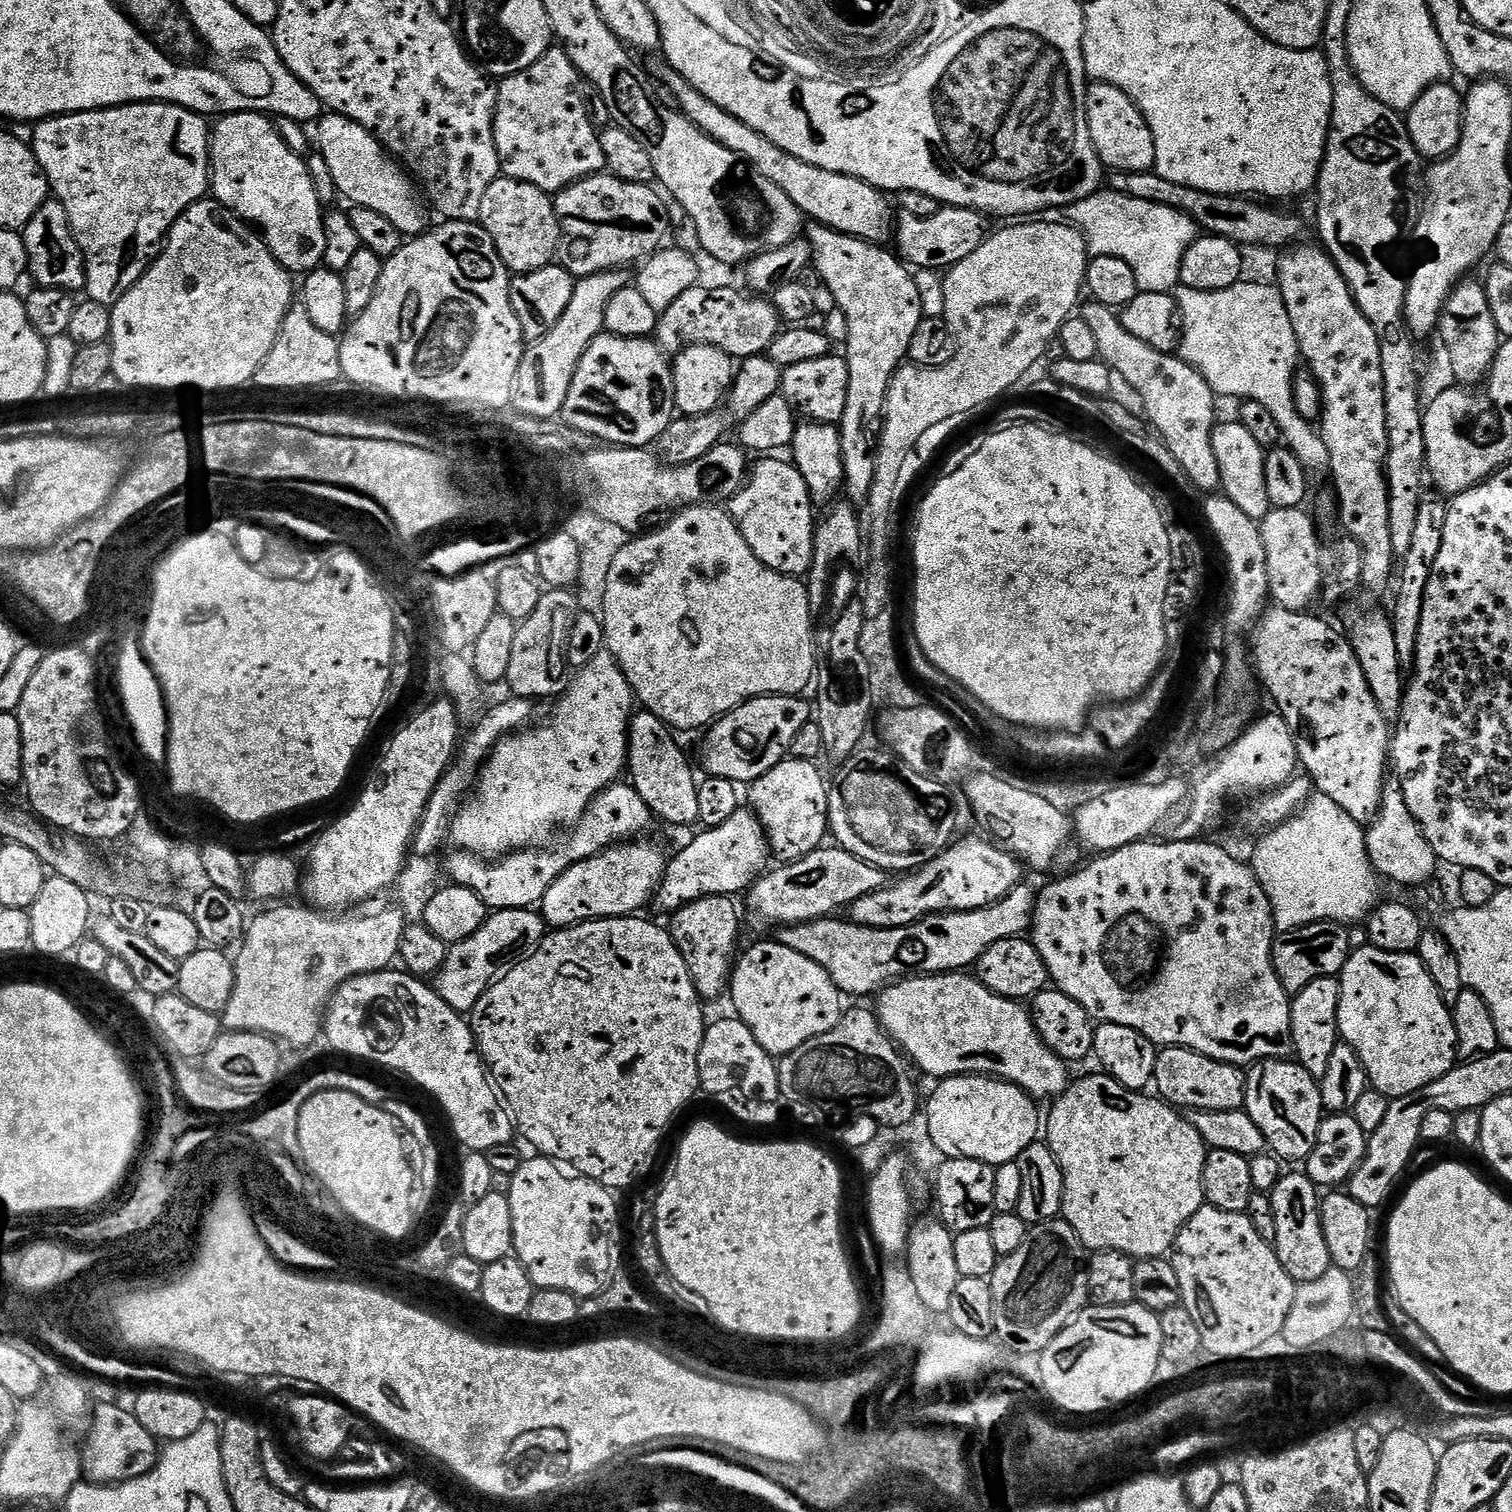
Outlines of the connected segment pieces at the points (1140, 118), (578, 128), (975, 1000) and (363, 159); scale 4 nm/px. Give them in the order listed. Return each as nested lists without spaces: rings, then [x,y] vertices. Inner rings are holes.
[[[1089,83],[1084,105],[1090,138],[1105,169],[1112,172],[1147,172],[1155,165],[1154,138],[1150,134],[1150,126],[1136,103],[1125,92],[1118,90],[1118,86]]]
[[[553,46],[526,70],[505,76],[496,89],[496,113],[494,114],[494,146],[498,150],[500,171],[509,180],[521,180],[538,186],[549,194],[563,192],[572,184],[605,171],[604,155],[598,130],[586,118],[586,106],[582,102],[580,71],[570,62],[563,47]]]
[[[967,971],[958,972],[937,972],[935,974],[917,974],[915,976],[905,976],[903,980],[897,980],[885,987],[879,993],[880,1001],[874,1004],[876,1018],[885,1032],[898,1045],[901,1053],[913,1065],[917,1064],[922,1071],[928,1076],[936,1076],[935,1078],[943,1078],[946,1076],[958,1076],[961,1074],[975,1074],[978,1076],[994,1076],[998,1080],[1005,1080],[1011,1084],[1016,1084],[1021,1090],[1028,1093],[1033,1098],[1041,1098],[1040,1096],[1048,1096],[1047,1098],[1055,1098],[1060,1096],[1068,1089],[1070,1083],[1070,1075],[1068,1076],[1069,1065],[1058,1054],[1054,1054],[1054,1050],[1050,1050],[1050,1046],[1040,1037],[1036,1029],[1036,1023],[1032,1020],[1032,1013],[1023,1003],[1010,1000],[1006,996],[999,996],[996,992],[991,992],[984,983],[976,979],[975,975],[969,974]]]
[[[324,114],[315,121],[315,128],[314,144],[315,147],[316,144],[320,147],[319,159],[324,160],[330,166],[337,193],[343,198],[345,196],[350,202],[349,205],[375,210],[377,214],[382,214],[382,218],[394,222],[394,226],[404,238],[415,238],[428,231],[429,209],[413,177],[361,124],[345,116]]]

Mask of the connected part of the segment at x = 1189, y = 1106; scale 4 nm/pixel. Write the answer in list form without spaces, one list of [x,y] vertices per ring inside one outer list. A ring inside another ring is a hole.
[[[1164,1046],[1156,1053],[1154,1088],[1157,1088],[1159,1099],[1177,1110],[1238,1111],[1244,1106],[1246,1076],[1237,1065],[1215,1060],[1189,1048]]]

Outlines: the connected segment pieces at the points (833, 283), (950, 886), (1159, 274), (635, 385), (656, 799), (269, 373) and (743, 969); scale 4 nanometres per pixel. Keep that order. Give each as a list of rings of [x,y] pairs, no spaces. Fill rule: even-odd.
[[[815,222],[807,225],[806,238],[812,244],[812,264],[824,279],[826,292],[832,295],[831,303],[846,314],[846,326],[850,326],[846,345],[846,410],[838,425],[844,467],[842,492],[849,504],[864,506],[874,486],[888,384],[897,368],[905,363],[910,338],[914,338],[914,330],[918,330],[921,320],[925,319],[922,302],[909,265],[899,255],[888,253],[887,247],[835,232]]]
[[[968,836],[962,840],[953,841],[930,863],[918,871],[899,877],[898,882],[893,881],[878,891],[871,892],[858,898],[848,907],[848,918],[853,924],[867,928],[898,929],[902,926],[912,925],[916,920],[923,919],[937,912],[965,912],[966,910],[985,908],[986,905],[1007,896],[1008,892],[1023,881],[1021,861],[1007,849],[988,843],[982,838]]]
[[[1101,190],[1090,198],[1082,198],[1068,205],[1066,209],[1067,223],[1083,232],[1088,244],[1089,257],[1113,256],[1122,258],[1130,270],[1134,270],[1134,278],[1142,292],[1172,292],[1180,284],[1180,263],[1186,250],[1198,238],[1198,229],[1193,220],[1178,210],[1170,210],[1170,206],[1162,206],[1154,202],[1146,202],[1142,198],[1123,196],[1121,192]]]
[[[602,334],[590,342],[586,354],[582,354],[582,362],[578,362],[574,382],[570,382],[570,394],[566,394],[562,420],[576,430],[592,434],[596,442],[608,446],[648,448],[655,445],[662,430],[672,424],[676,415],[672,365],[655,339]]]
[[[637,711],[628,725],[628,778],[657,818],[674,826],[698,822],[698,780],[675,733],[656,715]]]
[[[303,302],[293,303],[286,318],[282,318],[280,333],[270,354],[266,354],[255,374],[254,384],[260,388],[320,388],[323,384],[331,386],[341,376],[339,339],[314,326]]]
[[[779,942],[756,944],[742,956],[735,961],[730,977],[735,1015],[771,1056],[790,1054],[810,1038],[818,1038],[818,1034],[826,1034],[838,1026],[842,994],[818,962],[810,962],[798,950],[790,950]]]

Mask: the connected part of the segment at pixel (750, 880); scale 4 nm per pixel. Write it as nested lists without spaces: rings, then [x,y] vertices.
[[[740,807],[722,826],[700,830],[700,833],[677,854],[667,861],[664,877],[654,897],[655,907],[667,914],[674,914],[682,906],[704,896],[731,896],[736,892],[747,893],[769,867],[770,853],[764,827],[747,807]]]

